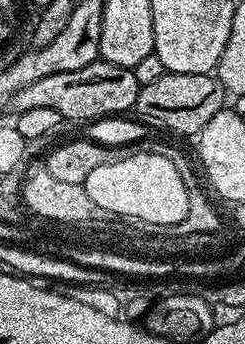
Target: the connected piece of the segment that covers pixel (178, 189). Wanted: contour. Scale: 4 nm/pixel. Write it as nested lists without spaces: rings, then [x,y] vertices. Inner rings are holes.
[[[140,150],[132,158],[120,162],[108,162],[92,170],[84,185],[88,198],[110,212],[111,217],[127,216],[130,222],[142,220],[147,226],[180,223],[189,213],[188,190],[174,164],[168,164],[155,150]]]

